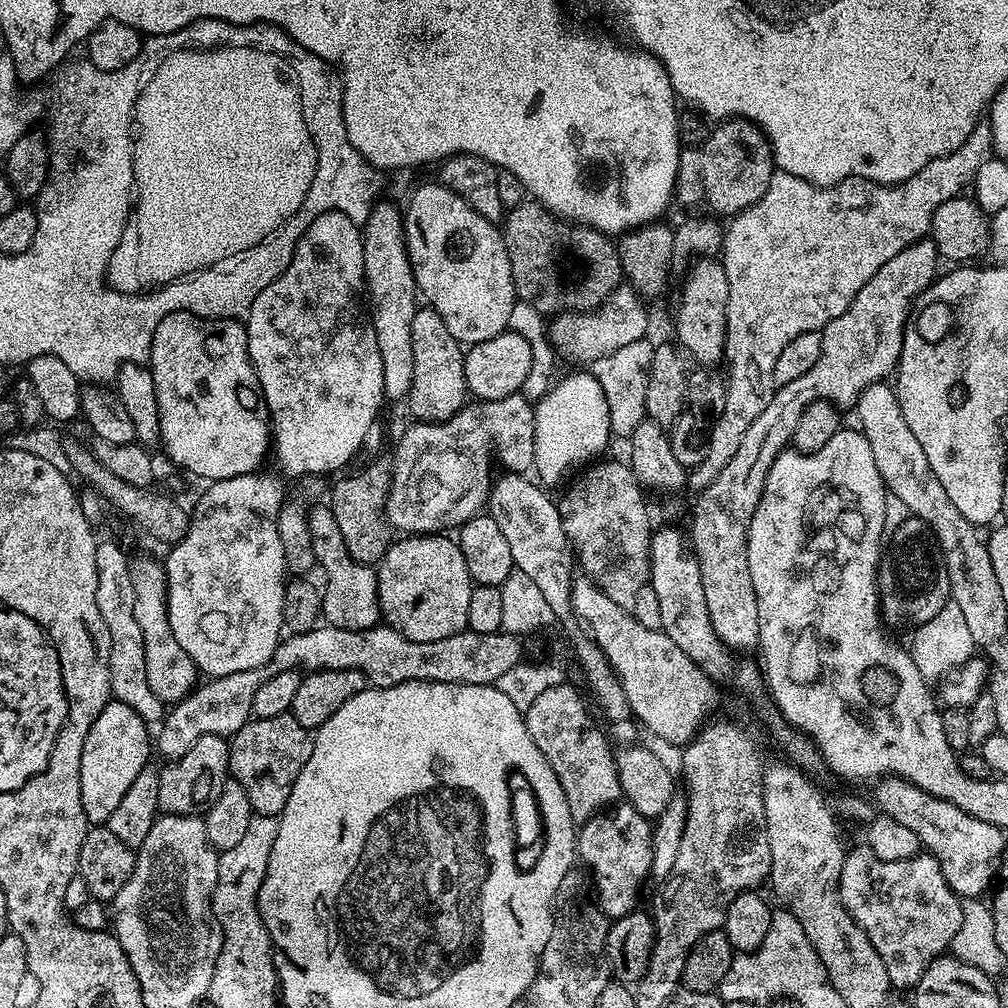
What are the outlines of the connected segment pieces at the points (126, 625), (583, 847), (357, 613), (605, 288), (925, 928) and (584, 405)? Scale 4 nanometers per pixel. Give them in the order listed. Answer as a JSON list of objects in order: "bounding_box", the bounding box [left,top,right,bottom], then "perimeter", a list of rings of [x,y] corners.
[{"bounding_box":[96,539,166,726],"perimeter":[[[101,539],[96,545],[96,561],[98,562],[98,610],[102,614],[102,622],[106,622],[106,630],[110,630],[110,682],[111,695],[118,702],[130,706],[138,718],[142,718],[149,726],[156,726],[166,715],[165,701],[150,690],[150,678],[146,678],[146,654],[142,646],[142,630],[138,626],[138,618],[134,618],[134,582],[132,581],[133,561],[112,540]]]},{"bounding_box":[576,803,652,921],"perimeter":[[[621,803],[611,814],[591,816],[585,824],[579,825],[576,850],[582,864],[584,860],[585,866],[592,871],[592,880],[596,883],[594,903],[609,921],[620,920],[627,912],[633,911],[637,907],[636,891],[643,880],[649,879],[652,857],[650,820],[631,804]]]},{"bounding_box":[308,507,381,630],"perimeter":[[[331,507],[311,509],[308,512],[308,529],[310,542],[314,546],[314,558],[317,565],[324,567],[324,576],[328,585],[323,585],[324,598],[323,619],[331,627],[346,630],[366,630],[375,628],[381,623],[380,603],[376,593],[375,567],[359,564],[352,560],[346,542],[342,538],[342,530],[338,530],[338,518],[332,513]]]},{"bounding_box":[502,199,621,314],"perimeter":[[[525,199],[524,203],[507,209],[502,221],[502,235],[506,254],[510,258],[516,295],[534,306],[534,310],[545,314],[590,312],[605,304],[621,283],[620,253],[617,245],[605,233],[597,228],[589,228],[587,224],[562,220],[544,205],[536,203],[535,199]]]},{"bounding_box":[839,846,964,990],"perimeter":[[[867,846],[856,848],[853,852],[851,849],[842,862],[839,894],[856,925],[864,931],[866,938],[870,938],[870,946],[874,946],[878,958],[882,958],[886,974],[896,990],[915,989],[932,960],[951,949],[954,934],[958,934],[958,926],[962,926],[964,906],[961,897],[946,882],[940,863],[927,854],[911,856],[908,860],[886,862],[875,856]]]},{"bounding_box":[532,370,613,486],"perimeter":[[[586,370],[576,372],[565,380],[557,379],[548,393],[535,401],[534,411],[536,453],[532,468],[536,472],[535,479],[544,486],[558,483],[571,468],[579,469],[595,461],[599,457],[596,455],[607,446],[608,436],[613,435],[606,394]]]}]

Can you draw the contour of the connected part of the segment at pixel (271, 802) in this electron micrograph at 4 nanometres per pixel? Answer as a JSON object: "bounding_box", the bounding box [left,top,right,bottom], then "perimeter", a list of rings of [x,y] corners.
{"bounding_box":[228,711,313,817],"perimeter":[[[291,711],[278,714],[274,718],[249,719],[248,723],[242,726],[242,730],[238,730],[235,736],[231,737],[228,745],[228,771],[231,779],[238,781],[242,790],[246,790],[255,815],[279,817],[284,811],[290,798],[290,790],[294,790],[294,782],[298,782],[298,774],[302,774],[302,766],[310,762],[313,739],[313,733],[302,727]]]}

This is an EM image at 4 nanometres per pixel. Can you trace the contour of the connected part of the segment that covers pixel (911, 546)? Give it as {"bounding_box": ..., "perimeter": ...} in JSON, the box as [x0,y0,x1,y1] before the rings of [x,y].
{"bounding_box":[876,515,950,626],"perimeter":[[[914,515],[907,519],[893,532],[891,529],[883,545],[880,567],[876,569],[876,590],[880,593],[881,617],[889,625],[919,626],[934,618],[950,603],[950,578],[946,574],[940,545],[928,523]]]}

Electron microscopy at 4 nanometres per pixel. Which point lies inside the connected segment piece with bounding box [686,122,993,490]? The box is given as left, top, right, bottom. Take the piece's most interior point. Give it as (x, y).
(795, 260)

